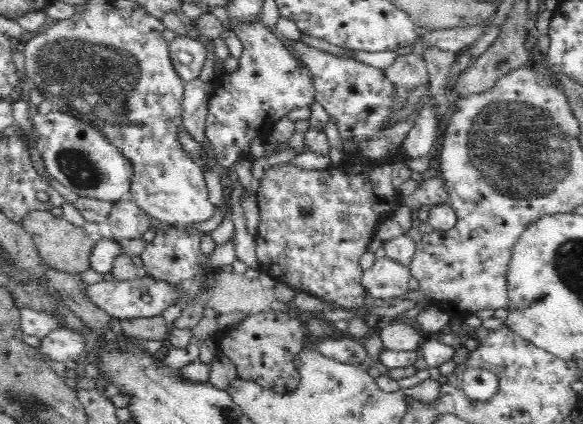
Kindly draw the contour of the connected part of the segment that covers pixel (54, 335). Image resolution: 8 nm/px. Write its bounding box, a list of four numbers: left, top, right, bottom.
[38,327,85,364]

